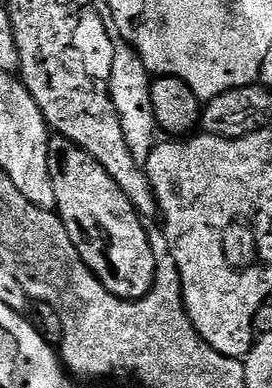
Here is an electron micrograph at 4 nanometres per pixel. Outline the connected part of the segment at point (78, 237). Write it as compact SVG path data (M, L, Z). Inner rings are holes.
M51 137L48 144L48 172L52 176L52 192L56 192L54 210L58 219L68 228L68 236L72 236L72 244L76 244L76 252L80 252L80 260L93 272L97 278L112 292L112 296L122 298L126 302L135 302L154 287L156 276L156 260L150 247L150 236L147 223L132 208L128 196L120 192L120 184L104 172L88 152L84 152L72 140Z

